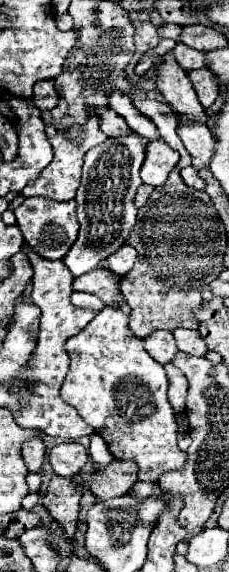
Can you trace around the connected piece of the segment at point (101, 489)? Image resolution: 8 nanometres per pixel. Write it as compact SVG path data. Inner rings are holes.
M111 460L103 470L93 472L87 488L99 498L109 500L117 496L125 496L127 490L137 480L137 464L133 460Z

